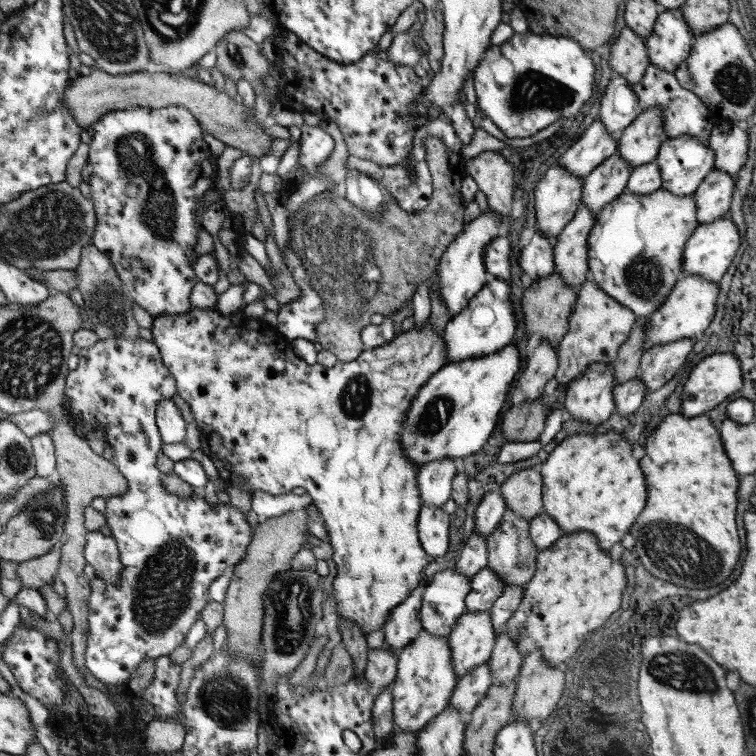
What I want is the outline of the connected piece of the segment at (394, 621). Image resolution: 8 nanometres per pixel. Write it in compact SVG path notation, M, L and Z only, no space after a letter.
M423 575L420 584L410 592L405 600L394 606L382 626L384 645L389 651L399 653L403 646L410 643L422 629L418 619L423 590L428 581Z

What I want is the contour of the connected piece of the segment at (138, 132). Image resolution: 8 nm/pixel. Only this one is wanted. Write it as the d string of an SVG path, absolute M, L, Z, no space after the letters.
M169 106L169 107L164 107L164 108L159 108L159 109L151 109L148 107L133 107L131 109L124 109L120 108L115 111L110 111L107 112L106 114L103 114L99 120L95 121L91 126L93 130L92 136L90 138L85 138L88 144L88 158L87 161L91 166L91 174L89 177L89 188L90 188L90 196L91 196L91 201L93 202L94 206L94 212L96 214L96 225L94 228L94 233L92 234L91 238L91 243L92 245L99 251L101 251L108 259L109 262L114 266L116 274L120 278L120 281L122 284L125 284L123 286L124 292L127 293L132 299L133 302L136 302L142 310L144 310L149 316L152 318L157 318L157 316L189 316L189 312L192 309L191 304L190 304L190 292L192 291L192 288L195 286L197 280L196 280L196 275L193 274L193 269L192 269L192 264L187 261L187 258L189 258L189 253L191 252L191 248L195 243L195 230L201 228L201 224L199 223L199 227L195 228L195 221L193 221L193 208L195 207L195 204L201 200L203 194L207 190L208 186L213 186L215 184L216 180L216 172L217 172L217 163L216 159L217 157L213 156L211 154L211 151L209 151L209 148L207 147L207 144L205 141L203 141L203 130L200 128L198 125L198 122L191 116L189 111L183 107L175 107L175 106Z

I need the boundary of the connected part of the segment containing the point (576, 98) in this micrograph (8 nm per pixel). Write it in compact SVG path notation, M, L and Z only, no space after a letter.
M527 33L515 35L503 44L491 45L481 55L479 65L472 73L477 108L507 138L527 138L556 120L569 119L573 114L579 114L584 109L587 98L591 97L596 72L593 55L581 49L577 41L563 36L539 37Z

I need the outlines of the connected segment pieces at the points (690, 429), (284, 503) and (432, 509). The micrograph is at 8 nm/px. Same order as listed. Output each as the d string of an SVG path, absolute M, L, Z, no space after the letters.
M667 415L647 436L643 452L638 463L647 484L647 502L629 528L635 538L633 556L651 576L675 586L717 586L731 574L741 550L735 526L737 476L723 454L717 430L705 416Z
M253 491L250 494L250 507L255 515L264 518L266 516L281 515L283 513L300 512L310 504L309 495L295 495L292 493L273 496L263 491Z
M421 504L416 522L419 545L430 557L447 558L450 516L442 507Z

